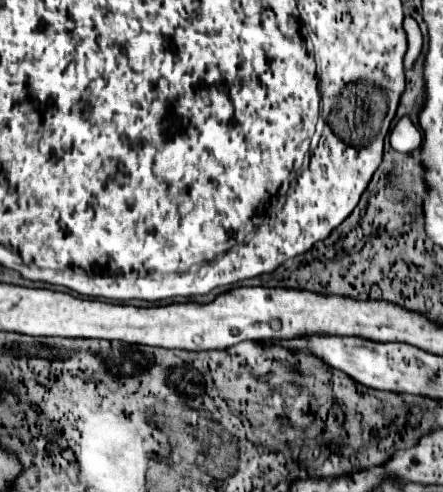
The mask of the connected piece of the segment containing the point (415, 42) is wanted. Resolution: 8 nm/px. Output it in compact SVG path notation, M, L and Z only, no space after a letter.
M406 17L404 19L404 31L406 31L406 37L408 37L408 53L406 53L404 65L406 65L406 69L412 69L414 63L418 61L420 53L422 53L424 39L422 39L422 31L420 31L420 27L418 27L414 17Z

